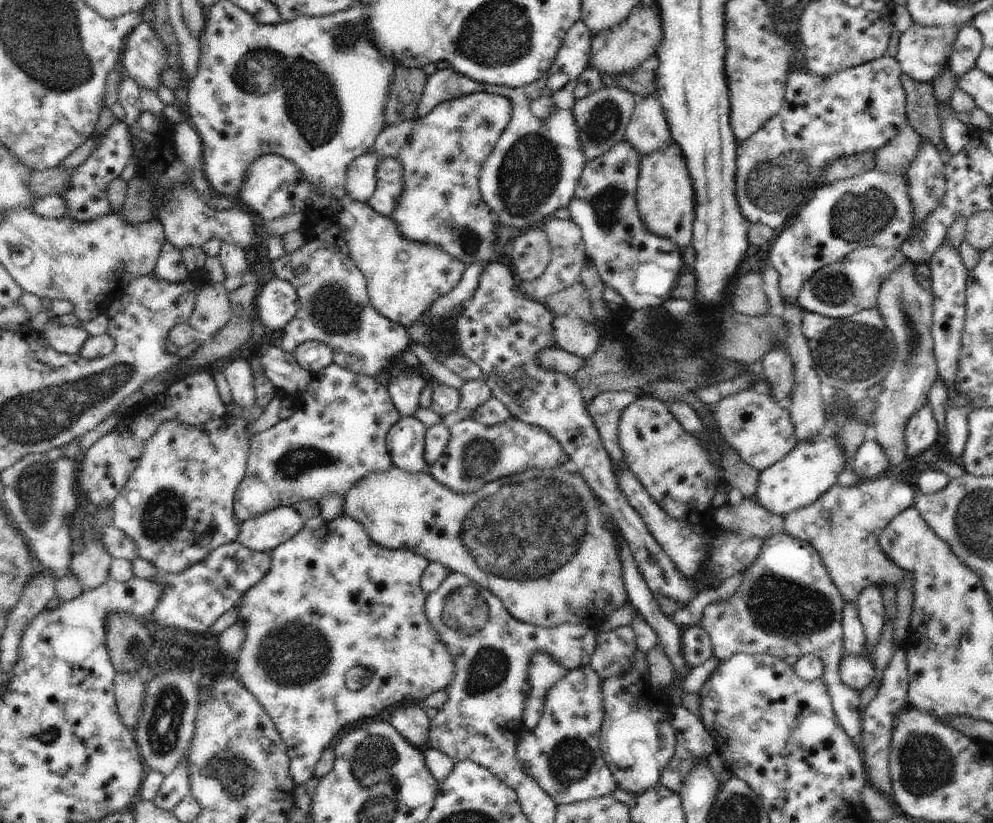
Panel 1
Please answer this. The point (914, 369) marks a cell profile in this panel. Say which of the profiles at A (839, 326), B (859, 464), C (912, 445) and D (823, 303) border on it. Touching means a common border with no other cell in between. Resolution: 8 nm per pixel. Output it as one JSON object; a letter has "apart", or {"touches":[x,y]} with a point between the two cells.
{"A":{"touches":[893,341]},"B":{"touches":[884,454]},"C":{"touches":[904,429]},"D":{"touches":[885,279]}}

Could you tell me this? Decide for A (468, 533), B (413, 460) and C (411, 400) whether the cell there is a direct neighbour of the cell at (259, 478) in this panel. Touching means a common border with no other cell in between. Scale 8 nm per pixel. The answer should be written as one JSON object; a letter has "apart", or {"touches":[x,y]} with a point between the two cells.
{"A":{"touches":[365,475]},"B":{"touches":[386,442]},"C":{"touches":[393,402]}}

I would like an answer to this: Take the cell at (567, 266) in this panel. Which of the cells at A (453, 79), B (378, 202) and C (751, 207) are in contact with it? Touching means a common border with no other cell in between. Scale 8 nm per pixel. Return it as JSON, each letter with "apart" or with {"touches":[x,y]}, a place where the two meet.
{"A":"apart","B":"apart","C":"apart"}

